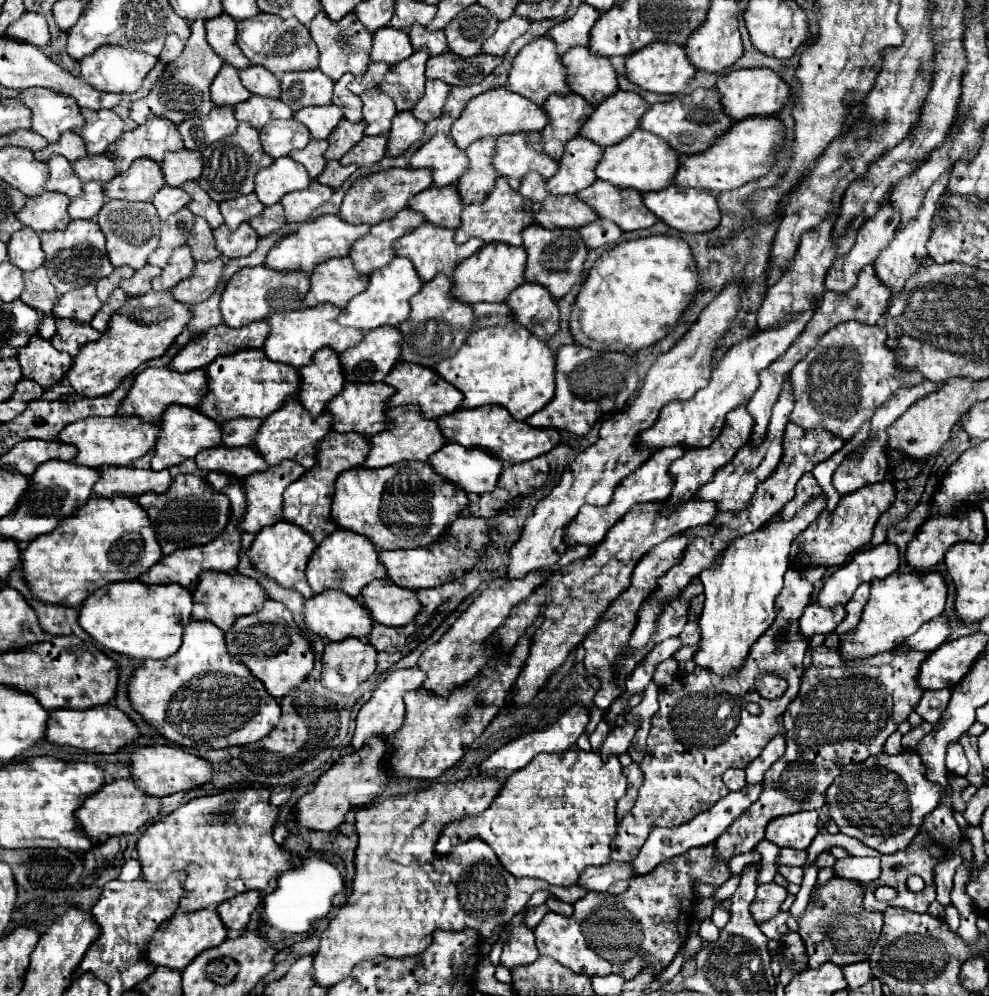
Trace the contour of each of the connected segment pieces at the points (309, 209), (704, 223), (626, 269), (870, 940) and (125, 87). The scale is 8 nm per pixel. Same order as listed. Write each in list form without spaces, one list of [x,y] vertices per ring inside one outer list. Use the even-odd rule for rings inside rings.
[[[312,180],[306,190],[286,194],[286,198],[280,200],[284,206],[284,212],[286,212],[286,220],[290,224],[306,222],[318,206],[326,204],[332,198],[332,192],[334,190],[330,186],[324,186],[316,180]]]
[[[668,186],[658,192],[646,192],[644,204],[662,222],[666,222],[668,226],[672,226],[674,230],[680,230],[680,232],[710,232],[720,224],[720,216],[722,216],[716,196],[710,192],[698,192],[696,188]]]
[[[648,236],[606,250],[590,268],[570,316],[578,344],[634,354],[662,340],[698,292],[698,266],[690,246],[676,236]]]
[[[834,876],[820,888],[818,896],[810,900],[810,904],[798,924],[800,924],[800,936],[806,944],[810,968],[818,968],[826,962],[846,966],[846,964],[870,960],[870,954],[880,936],[882,914],[866,912],[862,908],[862,890],[854,880]],[[826,910],[836,910],[836,916],[834,916],[836,924],[826,926]]]
[[[100,46],[96,52],[92,52],[90,56],[86,56],[80,62],[80,74],[96,90],[128,92],[130,94],[130,92],[136,92],[142,86],[144,76],[154,68],[156,62],[158,62],[158,58],[150,56],[150,54],[126,50],[122,46]]]

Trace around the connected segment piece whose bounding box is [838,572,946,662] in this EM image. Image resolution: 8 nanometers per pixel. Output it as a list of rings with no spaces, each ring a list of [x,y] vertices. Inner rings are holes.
[[[938,572],[928,574],[890,574],[882,580],[872,582],[870,600],[862,610],[858,626],[840,636],[840,656],[842,660],[864,660],[882,652],[894,650],[906,636],[918,632],[922,624],[940,616],[946,604],[946,582]]]

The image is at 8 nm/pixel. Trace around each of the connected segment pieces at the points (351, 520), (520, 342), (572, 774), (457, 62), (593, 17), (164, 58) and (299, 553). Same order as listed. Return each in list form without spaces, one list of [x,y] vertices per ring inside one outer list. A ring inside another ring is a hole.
[[[410,460],[386,468],[352,468],[338,476],[332,498],[332,518],[338,528],[370,538],[380,550],[430,546],[468,506],[468,496],[438,476],[430,462]]]
[[[514,320],[502,326],[474,330],[458,354],[438,362],[434,370],[464,394],[464,408],[500,404],[516,420],[528,420],[554,398],[554,352],[544,340],[530,336],[530,332]]]
[[[572,746],[562,754],[536,756],[526,768],[514,772],[514,776],[504,782],[488,810],[450,826],[462,826],[466,830],[466,840],[484,840],[512,876],[530,876],[568,888],[578,882],[578,876],[586,866],[602,866],[610,862],[610,837],[616,835],[618,825],[615,811],[618,798],[622,798],[624,792],[626,778],[616,756],[610,756],[608,762],[602,762],[598,754]]]
[[[452,52],[432,56],[426,62],[426,76],[428,78],[438,78],[448,82],[450,86],[464,86],[474,80],[474,76],[482,76],[484,68],[478,66],[476,60],[472,58],[460,58],[454,56]]]
[[[582,2],[576,10],[576,14],[560,24],[556,24],[548,34],[552,36],[552,40],[558,46],[558,54],[562,56],[568,48],[572,46],[588,46],[590,42],[590,30],[594,28],[594,24],[598,22],[602,12],[598,12],[596,8],[592,8],[590,4]]]
[[[168,36],[166,38],[166,44],[164,44],[164,50],[162,50],[162,54],[160,54],[160,62],[162,64],[170,64],[170,62],[174,62],[180,54],[182,54],[182,50],[184,50],[184,42],[178,38],[178,36]]]
[[[282,520],[278,524],[272,524],[270,528],[262,528],[262,532],[256,534],[256,540],[252,542],[252,546],[248,550],[248,556],[250,556],[252,564],[264,574],[264,578],[272,578],[280,586],[298,590],[304,598],[310,598],[312,590],[308,586],[304,570],[306,570],[308,558],[314,552],[314,548],[316,548],[316,544],[314,544],[314,540],[310,538],[308,532],[304,532],[296,524]]]

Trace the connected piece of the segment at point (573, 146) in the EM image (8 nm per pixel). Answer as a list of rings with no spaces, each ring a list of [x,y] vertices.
[[[576,136],[566,144],[566,154],[560,158],[560,170],[546,182],[550,194],[578,194],[596,182],[596,166],[604,156],[602,146],[584,136]]]

